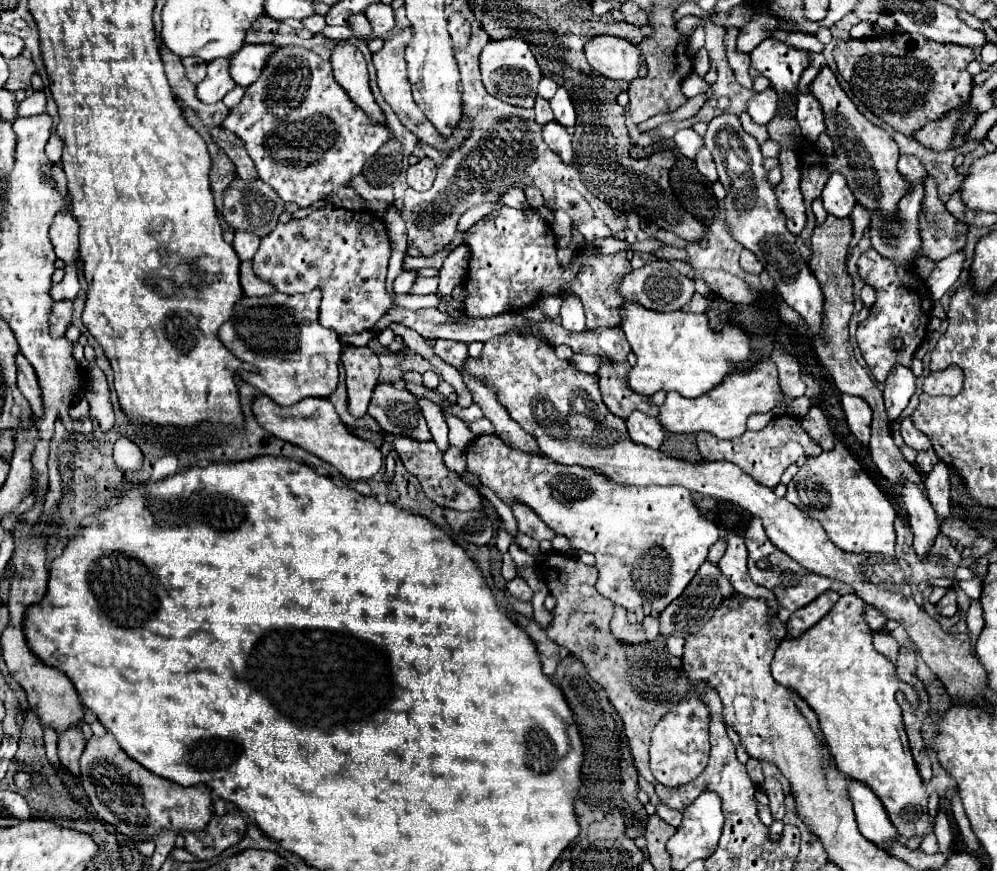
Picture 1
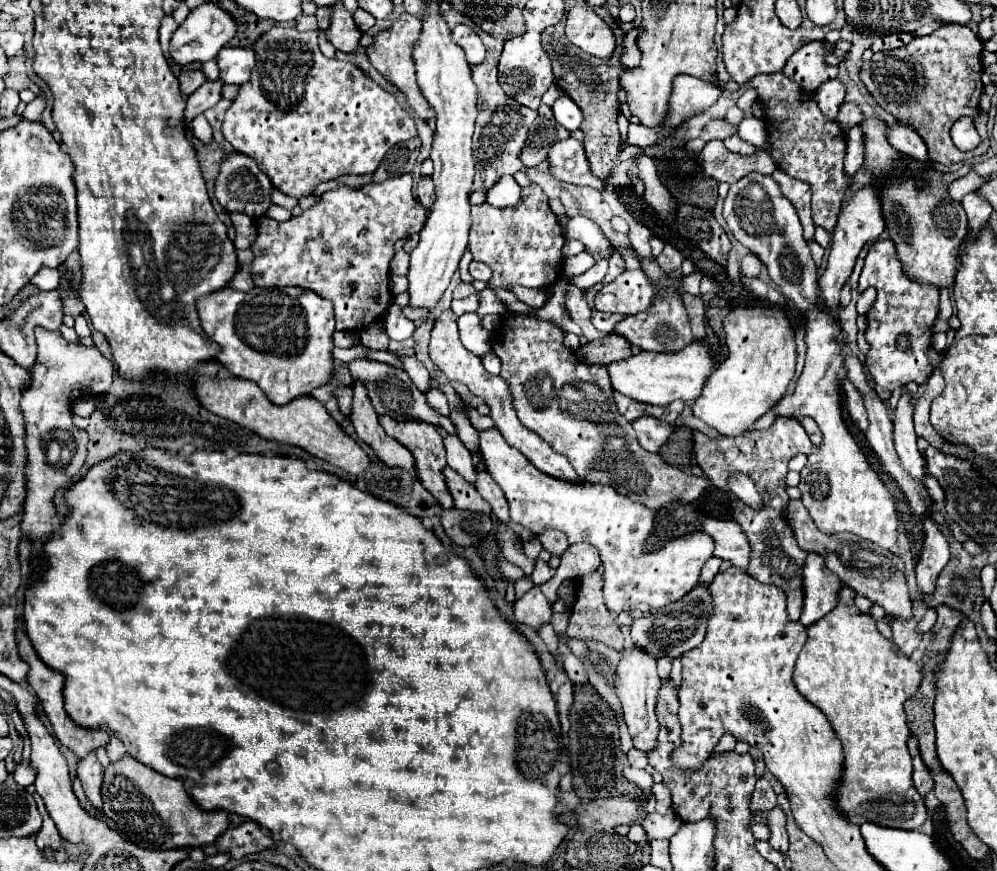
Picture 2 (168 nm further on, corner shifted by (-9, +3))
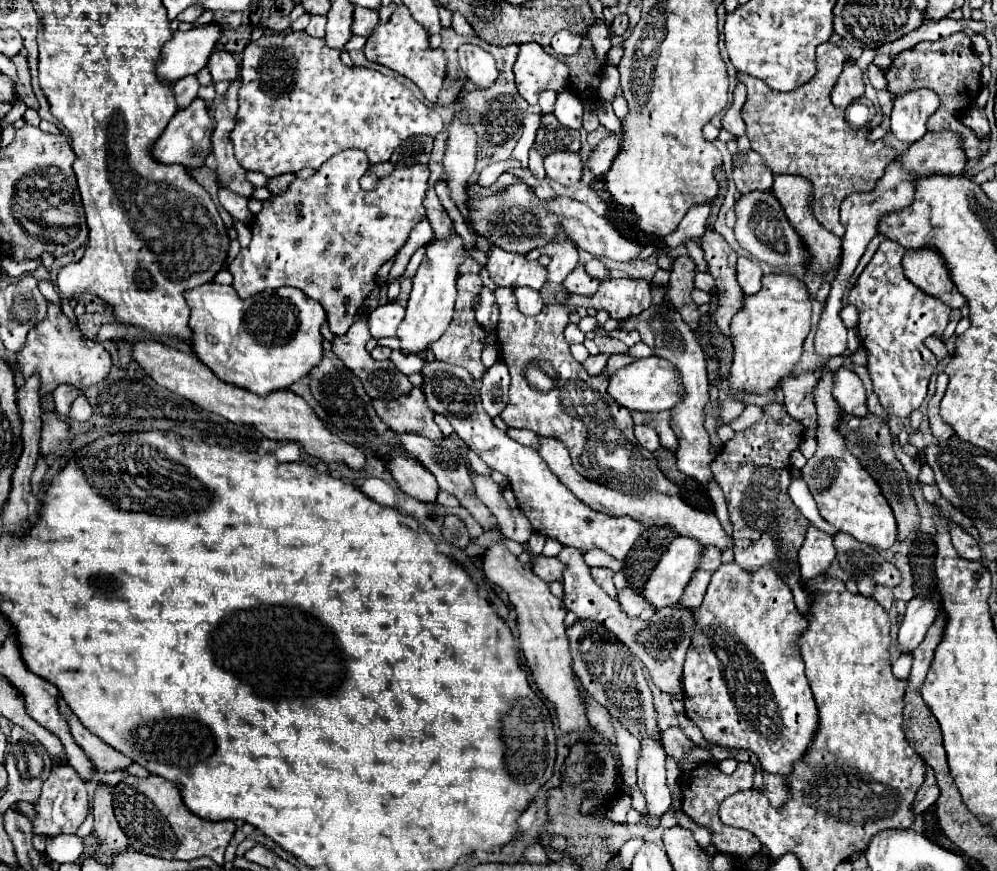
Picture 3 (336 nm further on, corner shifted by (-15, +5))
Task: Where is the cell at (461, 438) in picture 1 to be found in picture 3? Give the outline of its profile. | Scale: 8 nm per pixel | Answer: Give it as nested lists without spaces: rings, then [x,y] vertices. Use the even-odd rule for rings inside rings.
[[[392,351],[390,353],[390,361],[396,365],[398,371],[402,371],[404,375],[412,375],[412,373],[420,373],[420,367],[424,365],[424,361],[418,355],[402,355],[400,351]]]

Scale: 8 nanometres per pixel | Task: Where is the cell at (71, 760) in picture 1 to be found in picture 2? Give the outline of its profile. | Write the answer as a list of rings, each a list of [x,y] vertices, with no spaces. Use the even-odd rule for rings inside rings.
[[[96,753],[86,755],[84,759],[78,761],[78,777],[82,781],[86,797],[92,801],[96,809],[102,807],[102,797],[100,797],[100,785],[102,785],[102,765],[96,759]]]

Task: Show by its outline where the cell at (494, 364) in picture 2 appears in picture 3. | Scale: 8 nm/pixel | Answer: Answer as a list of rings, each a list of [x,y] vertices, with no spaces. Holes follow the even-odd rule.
[[[496,361],[482,377],[482,387],[480,387],[480,397],[484,411],[490,417],[498,417],[504,407],[508,405],[508,387],[510,387],[510,375],[508,367],[504,361]]]

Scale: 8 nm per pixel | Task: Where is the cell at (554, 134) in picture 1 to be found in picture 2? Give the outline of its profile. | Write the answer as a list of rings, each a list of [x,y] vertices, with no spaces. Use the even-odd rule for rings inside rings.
[[[568,137],[568,139],[554,143],[550,147],[548,159],[550,159],[552,175],[556,179],[574,183],[574,185],[588,185],[588,187],[594,187],[600,193],[604,193],[605,184],[592,175],[588,159],[584,155],[582,141]]]

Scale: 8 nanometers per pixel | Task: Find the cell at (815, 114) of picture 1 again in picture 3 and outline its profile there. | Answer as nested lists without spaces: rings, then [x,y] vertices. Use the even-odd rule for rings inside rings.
[[[846,61],[844,69],[838,77],[838,83],[832,91],[832,103],[840,109],[846,109],[854,99],[864,95],[864,79],[862,79],[862,69],[852,63]]]

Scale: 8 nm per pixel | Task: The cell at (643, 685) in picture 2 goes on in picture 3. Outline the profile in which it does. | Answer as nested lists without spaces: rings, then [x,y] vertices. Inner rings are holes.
[[[642,739],[642,757],[638,765],[638,785],[646,797],[644,823],[654,829],[660,825],[660,817],[670,809],[670,789],[666,785],[664,771],[664,747],[660,741]]]

